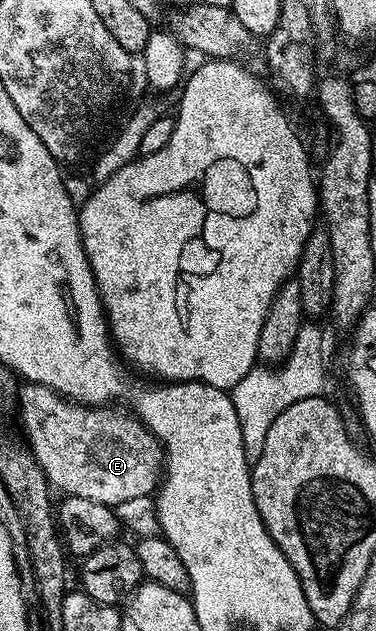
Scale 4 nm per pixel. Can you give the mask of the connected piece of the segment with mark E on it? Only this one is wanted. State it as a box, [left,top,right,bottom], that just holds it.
[19,382,164,508]

